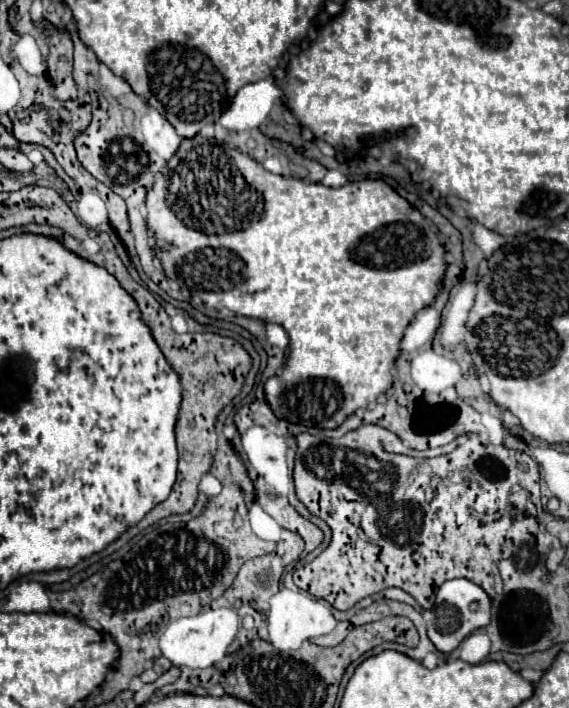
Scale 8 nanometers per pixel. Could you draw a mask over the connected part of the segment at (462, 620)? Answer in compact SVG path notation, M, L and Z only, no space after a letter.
M450 579L440 587L434 611L436 611L436 621L428 627L428 637L438 651L450 653L460 645L460 641L466 635L490 623L490 597L482 587L478 587L468 579Z

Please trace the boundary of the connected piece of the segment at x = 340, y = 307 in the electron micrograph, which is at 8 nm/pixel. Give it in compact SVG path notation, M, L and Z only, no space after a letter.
M182 139L176 157L168 163L168 181L164 189L148 189L146 193L146 207L148 217L146 225L154 235L154 251L162 263L166 279L172 279L184 287L192 297L200 297L206 307L214 309L230 309L238 315L258 317L262 321L278 323L286 329L290 337L288 357L284 363L284 371L270 377L264 383L264 399L274 411L278 419L298 423L304 427L318 427L318 429L336 429L348 415L356 409L368 407L376 397L384 395L392 387L392 369L394 361L400 351L400 339L404 329L412 321L414 313L428 307L434 297L438 295L438 283L444 277L446 263L444 263L444 245L434 231L432 223L420 215L406 199L402 199L390 185L376 179L364 179L340 189L324 187L322 183L304 183L302 179L286 179L282 175L274 175L266 171L260 163L254 163L248 155L230 155L226 147L214 143L200 143L204 139Z

